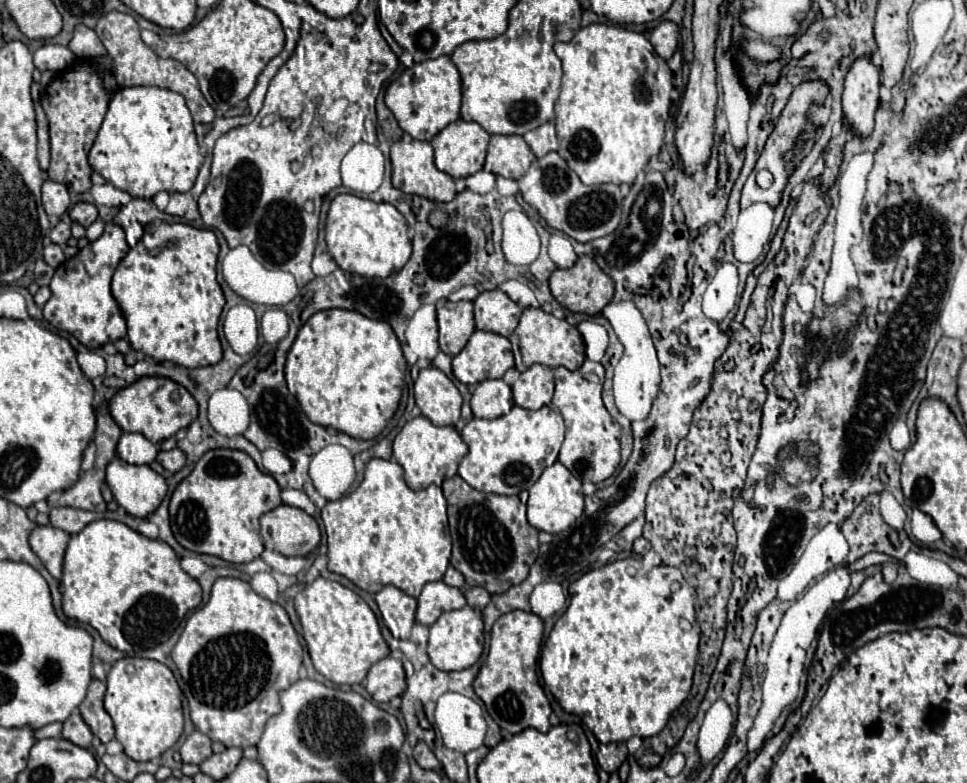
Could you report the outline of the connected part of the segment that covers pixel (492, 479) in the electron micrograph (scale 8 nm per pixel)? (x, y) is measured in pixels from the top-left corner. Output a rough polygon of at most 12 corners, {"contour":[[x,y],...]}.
{"contour":[[513,406],[461,432],[459,476],[515,496],[557,460],[561,414]]}

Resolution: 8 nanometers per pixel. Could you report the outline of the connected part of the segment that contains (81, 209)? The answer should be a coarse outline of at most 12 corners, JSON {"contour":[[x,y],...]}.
{"contour":[[85,202],[69,210],[71,222],[83,228],[97,220],[97,208]]}

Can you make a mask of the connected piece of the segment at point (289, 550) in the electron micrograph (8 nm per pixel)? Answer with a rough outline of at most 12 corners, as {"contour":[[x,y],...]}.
{"contour":[[287,504],[261,516],[264,551],[307,556],[319,524]]}

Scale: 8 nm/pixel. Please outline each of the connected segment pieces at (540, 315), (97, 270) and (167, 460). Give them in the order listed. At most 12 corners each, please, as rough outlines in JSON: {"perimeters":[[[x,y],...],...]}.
{"perimeters":[[[525,308],[510,337],[513,368],[577,370],[585,346],[577,328]],[[109,222],[55,270],[45,320],[87,348],[125,338],[111,278],[129,246]],[[179,448],[157,454],[165,470],[177,472],[185,466],[185,454]]]}

